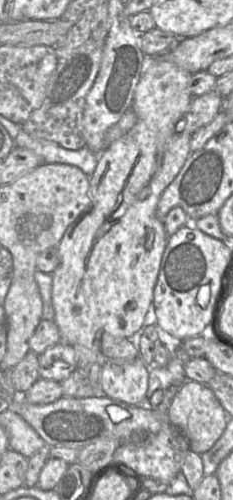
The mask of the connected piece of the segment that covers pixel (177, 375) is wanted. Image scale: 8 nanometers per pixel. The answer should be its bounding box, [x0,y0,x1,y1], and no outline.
[146,328,193,399]

